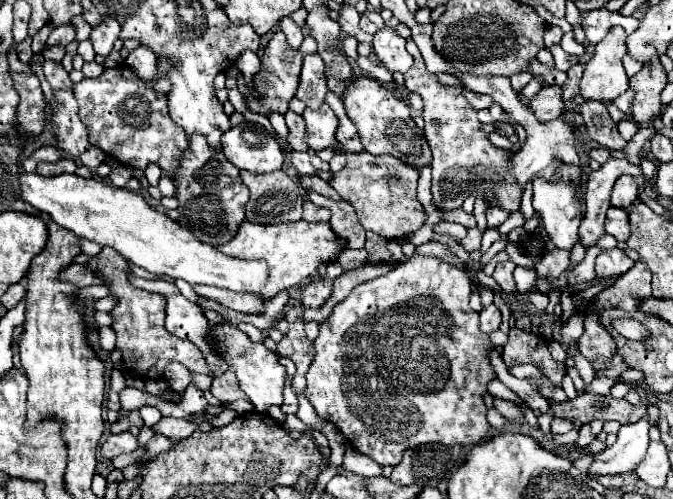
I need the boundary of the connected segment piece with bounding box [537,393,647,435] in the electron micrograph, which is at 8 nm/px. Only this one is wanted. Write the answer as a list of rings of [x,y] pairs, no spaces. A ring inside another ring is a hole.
[[[581,393],[571,401],[553,403],[547,413],[539,415],[537,423],[543,435],[551,433],[551,421],[555,417],[579,423],[591,423],[595,419],[601,421],[619,421],[621,425],[633,423],[639,419],[647,419],[647,405],[631,405],[625,399],[615,399],[613,395],[595,395]]]

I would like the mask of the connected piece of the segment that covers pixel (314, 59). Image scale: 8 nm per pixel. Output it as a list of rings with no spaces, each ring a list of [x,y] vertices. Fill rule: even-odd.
[[[305,55],[303,69],[301,69],[301,81],[297,89],[297,99],[305,101],[305,105],[313,111],[317,111],[325,103],[325,95],[329,93],[327,79],[325,79],[325,67],[323,59],[319,55]]]

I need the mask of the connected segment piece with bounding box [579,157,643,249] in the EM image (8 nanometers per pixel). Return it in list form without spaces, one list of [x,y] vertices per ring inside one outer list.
[[[609,159],[601,165],[599,171],[591,171],[587,187],[585,187],[585,215],[579,227],[579,237],[585,249],[597,245],[597,241],[605,235],[603,223],[605,213],[609,209],[609,195],[615,181],[621,175],[639,175],[643,177],[641,169],[627,163],[625,159]]]

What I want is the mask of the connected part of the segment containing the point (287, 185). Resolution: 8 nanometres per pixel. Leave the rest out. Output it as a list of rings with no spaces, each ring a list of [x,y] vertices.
[[[241,171],[241,181],[251,191],[249,203],[245,207],[247,221],[255,225],[269,225],[301,219],[303,197],[299,185],[285,171],[275,171],[267,175]]]

